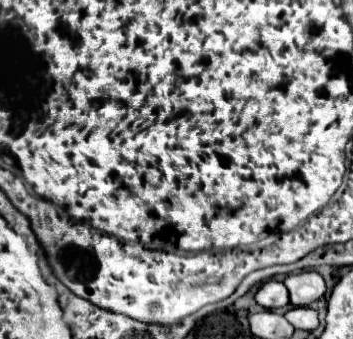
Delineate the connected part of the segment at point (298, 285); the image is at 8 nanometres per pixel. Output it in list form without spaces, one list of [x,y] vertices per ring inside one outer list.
[[[315,270],[289,274],[289,278],[285,278],[285,286],[293,306],[307,306],[325,294],[325,280]]]

